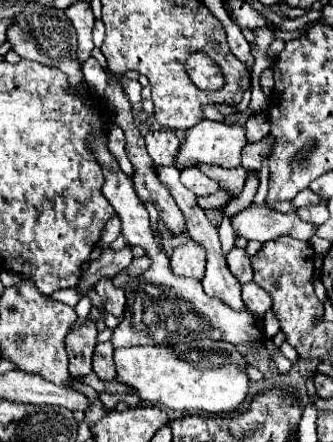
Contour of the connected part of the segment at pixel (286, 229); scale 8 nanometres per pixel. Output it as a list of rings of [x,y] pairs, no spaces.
[[[251,203],[249,207],[233,215],[231,225],[241,237],[255,239],[261,243],[283,235],[309,241],[315,233],[315,227],[309,223],[303,223],[295,211],[279,213],[269,209],[267,205],[255,205],[255,203]]]

